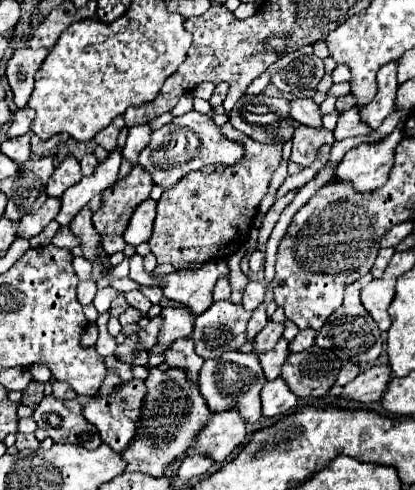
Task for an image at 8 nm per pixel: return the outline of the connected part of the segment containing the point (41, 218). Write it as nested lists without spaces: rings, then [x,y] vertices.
[[[47,198],[47,202],[35,214],[27,214],[23,220],[19,220],[17,236],[23,236],[23,238],[37,236],[51,220],[55,220],[55,216],[59,214],[59,208],[61,208],[59,198]]]

